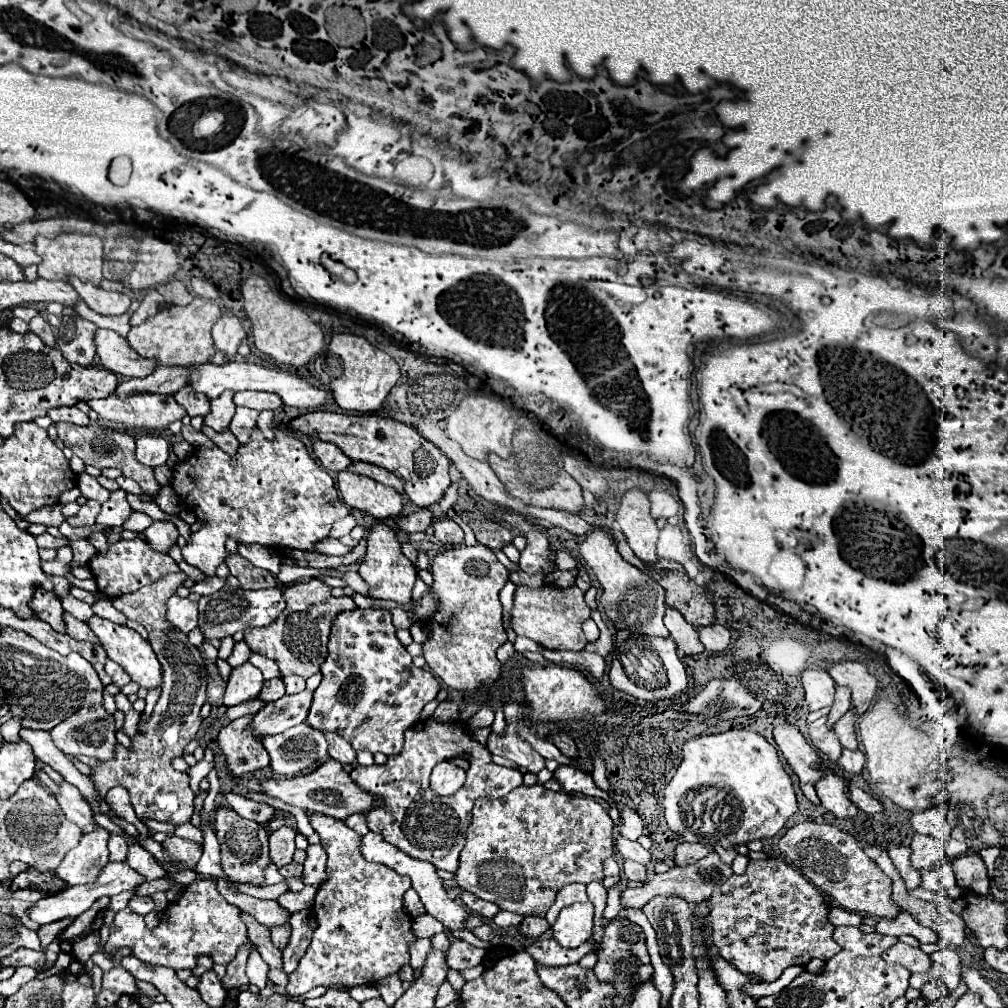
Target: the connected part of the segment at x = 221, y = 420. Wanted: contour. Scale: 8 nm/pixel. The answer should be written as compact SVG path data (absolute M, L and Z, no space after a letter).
M223 392L219 398L211 400L211 412L203 420L213 430L225 430L229 426L233 414L235 414L233 392Z

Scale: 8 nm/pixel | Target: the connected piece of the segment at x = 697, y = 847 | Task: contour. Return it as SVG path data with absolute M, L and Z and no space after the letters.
M679 844L675 850L675 864L677 866L687 866L687 864L695 864L697 860L705 858L709 854L709 850L703 844Z

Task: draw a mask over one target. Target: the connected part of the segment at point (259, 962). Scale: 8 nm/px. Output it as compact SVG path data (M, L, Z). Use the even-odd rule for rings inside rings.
M253 948L253 952L249 954L249 962L247 962L247 978L249 978L249 984L255 984L257 988L265 988L265 972L269 972L269 966L259 956L257 948Z

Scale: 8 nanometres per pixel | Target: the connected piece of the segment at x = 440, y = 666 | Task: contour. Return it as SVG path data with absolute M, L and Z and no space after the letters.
M457 546L443 550L435 556L431 564L433 574L433 594L439 598L439 608L433 614L433 618L427 622L429 626L429 640L423 644L423 656L427 660L427 666L431 672L449 688L453 690L469 690L475 692L483 684L491 684L499 678L499 660L495 656L495 650L507 642L507 632L501 624L501 612L503 606L499 602L499 590L509 580L509 570L497 560L495 552L487 546Z

